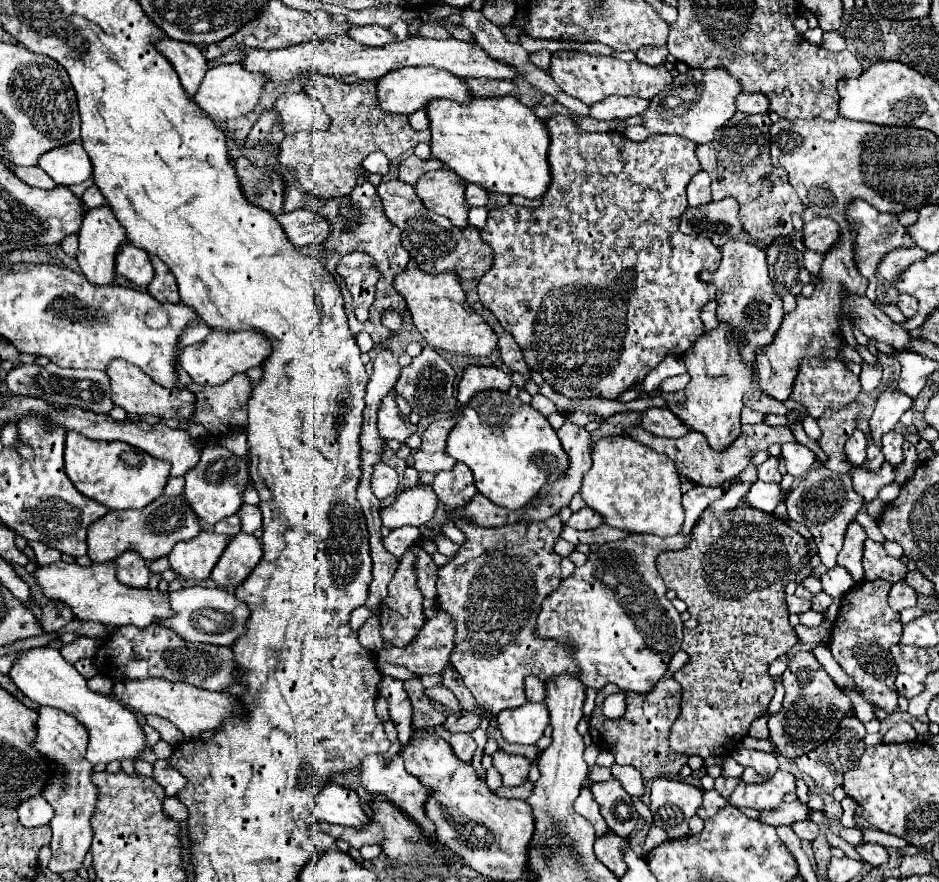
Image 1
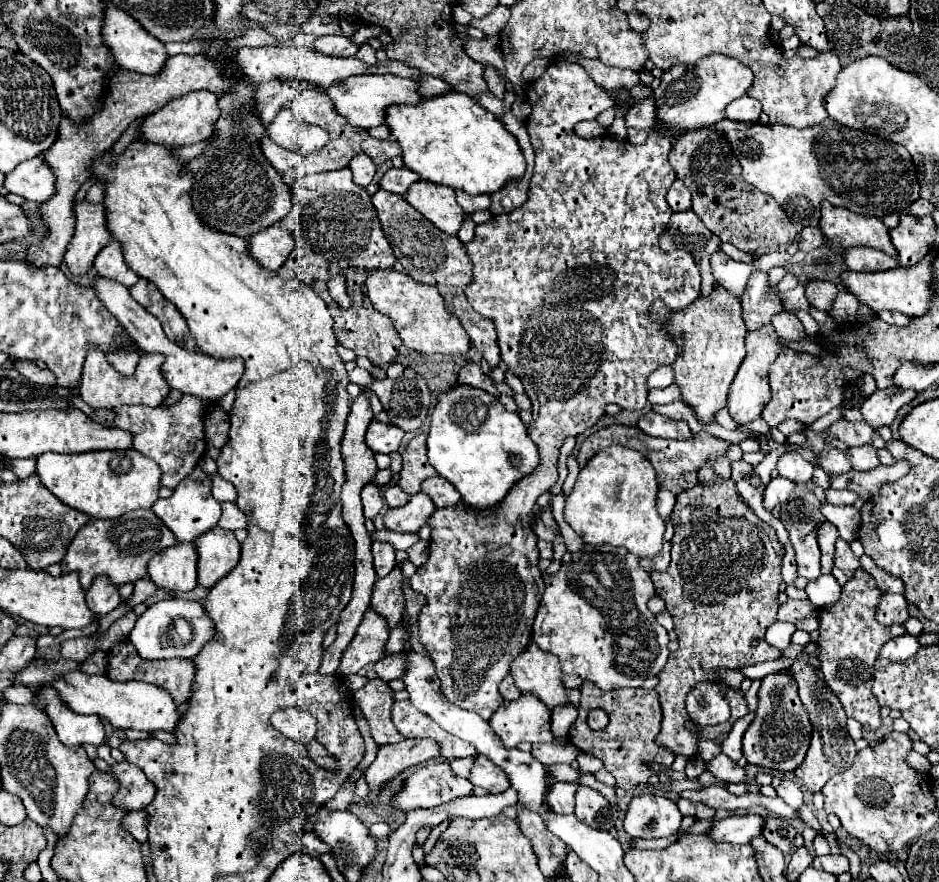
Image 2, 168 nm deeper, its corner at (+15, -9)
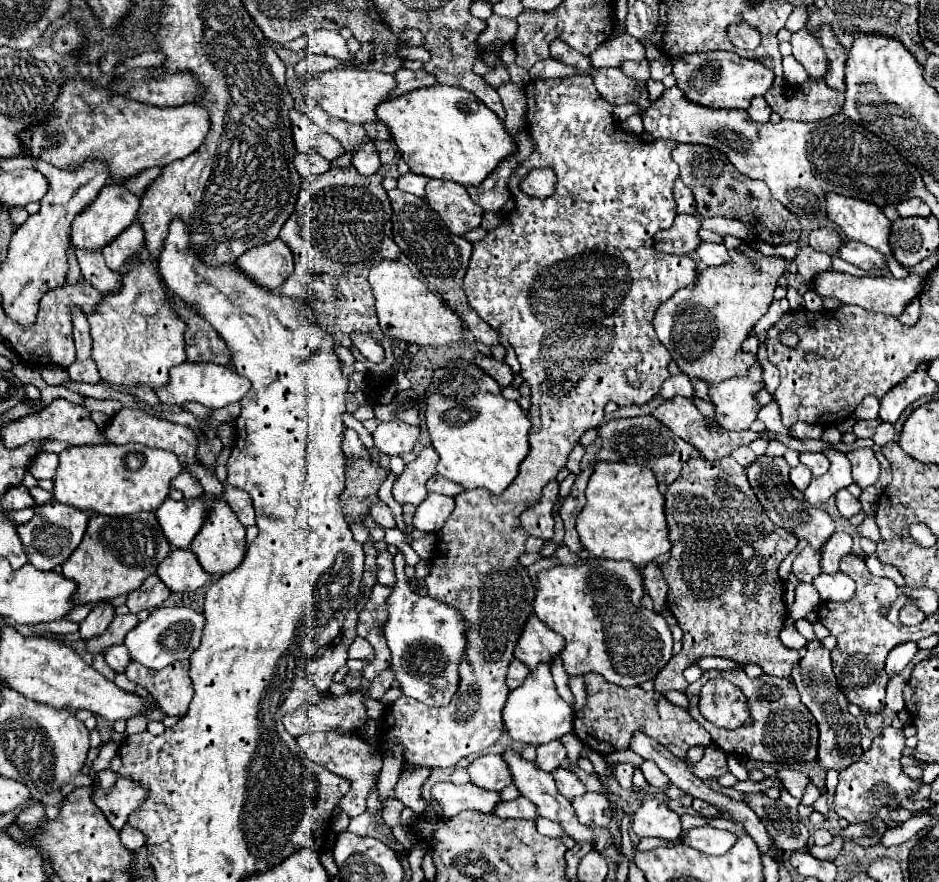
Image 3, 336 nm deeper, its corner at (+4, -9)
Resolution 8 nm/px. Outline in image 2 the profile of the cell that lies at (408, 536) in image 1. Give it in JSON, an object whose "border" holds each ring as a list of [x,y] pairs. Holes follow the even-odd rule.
{"border":[[[373,541],[373,563],[375,563],[375,571],[377,577],[385,577],[389,575],[389,571],[395,567],[395,547],[389,543],[381,543],[381,541]]]}

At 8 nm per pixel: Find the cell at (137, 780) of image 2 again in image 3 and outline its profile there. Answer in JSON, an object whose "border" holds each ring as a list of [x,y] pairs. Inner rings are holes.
{"border":[[[110,769],[100,771],[92,787],[96,787],[90,795],[92,801],[98,805],[98,809],[106,815],[108,823],[112,823],[116,831],[124,827],[128,815],[136,811],[140,803],[148,797],[146,789]]]}

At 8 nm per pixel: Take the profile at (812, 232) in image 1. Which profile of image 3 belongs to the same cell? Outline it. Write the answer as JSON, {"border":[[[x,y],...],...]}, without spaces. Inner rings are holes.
{"border":[[[832,227],[814,229],[808,239],[810,239],[810,247],[812,249],[828,253],[828,255],[836,255],[838,249],[840,249],[840,245],[842,245],[840,233],[836,229],[832,229]]]}

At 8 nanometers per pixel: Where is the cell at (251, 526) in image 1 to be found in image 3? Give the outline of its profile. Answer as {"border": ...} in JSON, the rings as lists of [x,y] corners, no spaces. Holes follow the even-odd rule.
{"border":[[[226,483],[222,499],[232,507],[232,511],[238,515],[238,519],[244,527],[254,525],[254,509],[252,509],[252,501],[250,501],[248,493],[244,493],[244,491]]]}

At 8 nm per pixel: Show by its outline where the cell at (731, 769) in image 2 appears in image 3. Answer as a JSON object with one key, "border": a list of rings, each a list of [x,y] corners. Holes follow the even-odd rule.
{"border":[[[710,745],[704,751],[704,757],[698,763],[692,765],[692,773],[696,777],[700,777],[702,781],[714,779],[714,777],[718,779],[726,771],[728,771],[728,767],[726,767],[726,753],[720,747],[714,747],[714,745]]]}

